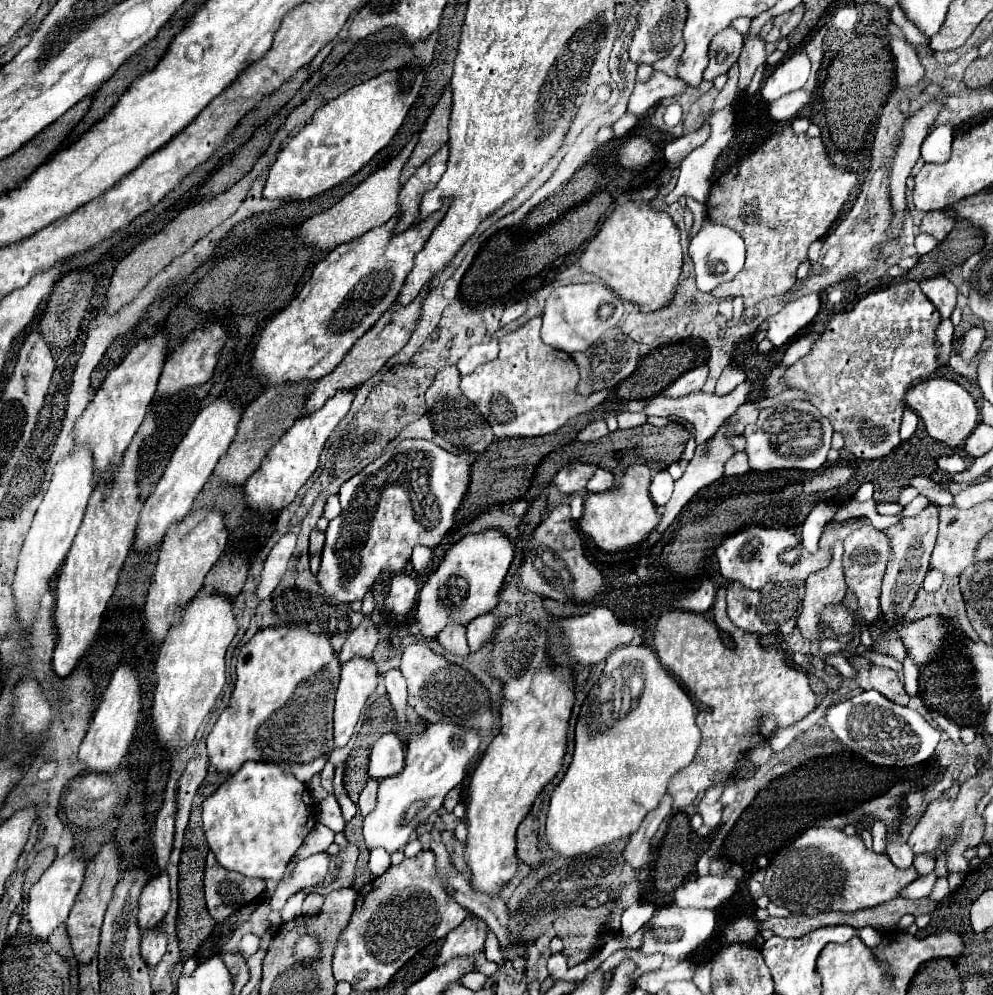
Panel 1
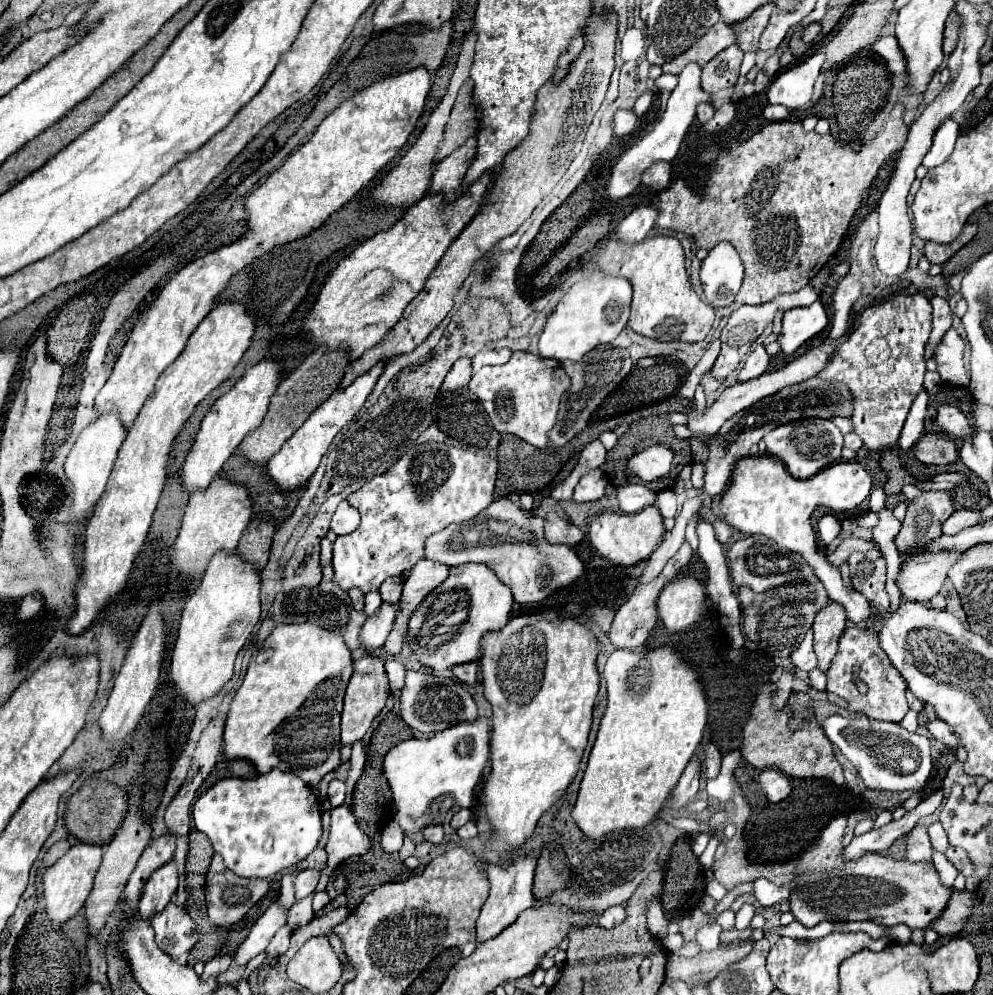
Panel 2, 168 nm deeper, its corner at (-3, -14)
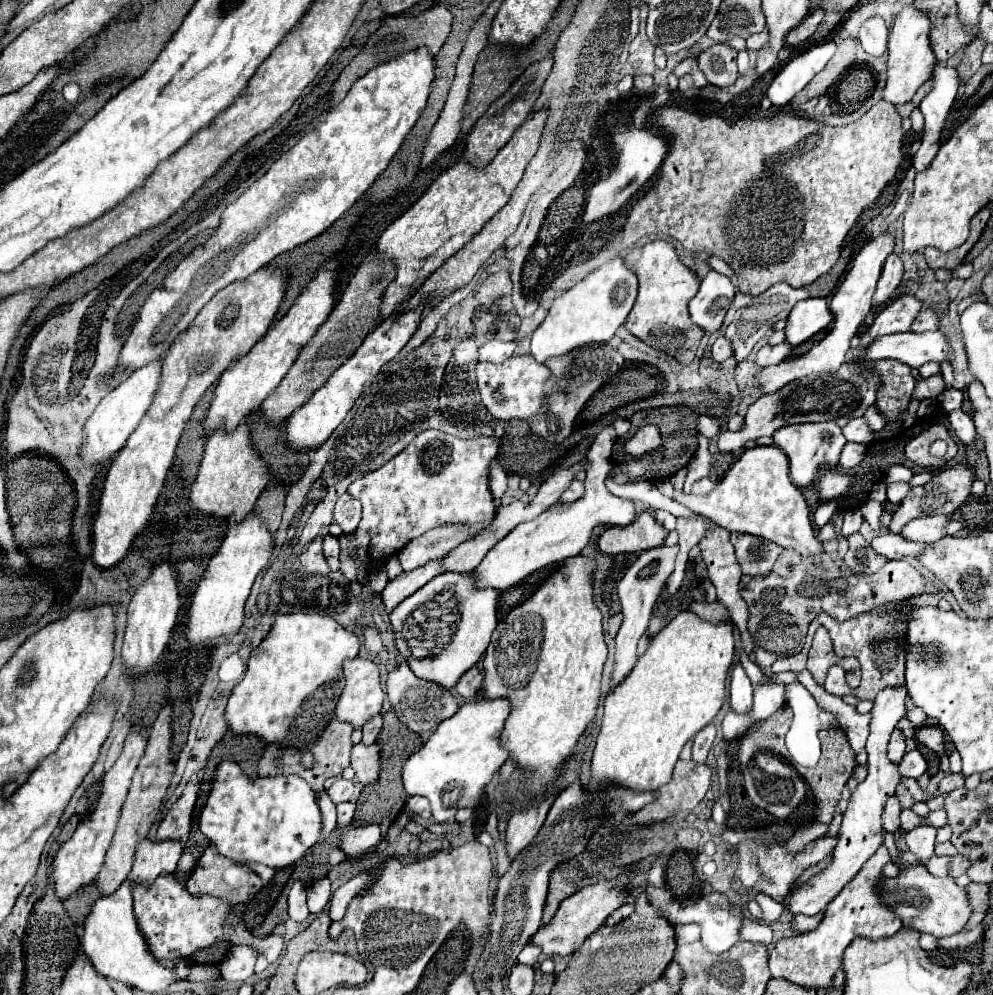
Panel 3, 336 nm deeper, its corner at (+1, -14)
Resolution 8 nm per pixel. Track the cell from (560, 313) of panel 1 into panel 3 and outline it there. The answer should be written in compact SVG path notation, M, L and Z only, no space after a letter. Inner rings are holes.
M620 257L592 271L580 283L562 293L550 307L546 319L530 337L530 355L544 363L548 357L560 357L586 343L602 343L614 337L616 329L626 321L638 295L638 277Z

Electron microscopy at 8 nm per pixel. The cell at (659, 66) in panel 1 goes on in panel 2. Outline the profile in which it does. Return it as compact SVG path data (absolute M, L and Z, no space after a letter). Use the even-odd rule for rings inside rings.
M716 23L688 51L684 51L680 57L662 65L662 73L678 75L688 61L698 61L700 65L704 65L708 59L712 59L714 55L718 55L720 51L724 51L726 47L730 47L734 43L736 43L734 31L730 31L730 27L726 27L722 23Z

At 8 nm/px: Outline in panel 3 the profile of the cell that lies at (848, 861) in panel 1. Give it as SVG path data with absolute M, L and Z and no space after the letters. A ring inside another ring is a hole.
M924 865L910 867L902 871L896 879L884 877L880 881L880 889L884 893L886 905L902 917L904 927L912 927L920 933L930 933L934 937L948 937L960 933L972 915L966 887L958 887L956 881L950 877L930 875Z

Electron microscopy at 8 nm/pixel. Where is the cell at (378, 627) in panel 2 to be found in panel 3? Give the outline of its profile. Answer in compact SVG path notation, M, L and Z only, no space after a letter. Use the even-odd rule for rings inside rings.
M438 557L414 571L402 571L398 577L394 577L386 589L382 591L382 601L386 605L386 611L392 611L398 603L402 603L406 597L410 597L412 593L416 593L420 587L424 587L430 579L434 579L436 575L444 573L444 557Z

